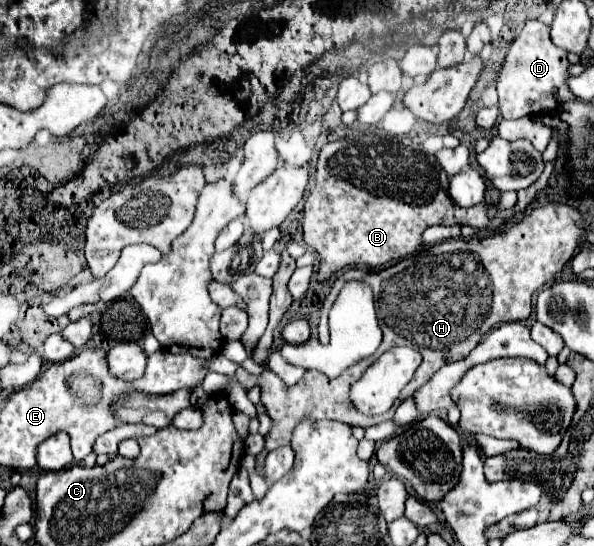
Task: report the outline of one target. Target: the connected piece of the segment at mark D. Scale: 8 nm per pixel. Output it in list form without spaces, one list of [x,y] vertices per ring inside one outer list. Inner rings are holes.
[[[527,21],[521,35],[511,45],[507,63],[499,75],[497,93],[501,115],[505,119],[519,119],[525,115],[551,113],[559,107],[559,103],[575,99],[571,91],[567,91],[567,67],[567,53],[553,45],[553,41],[549,39],[549,27],[539,21]],[[519,39],[525,39],[523,47],[519,47]]]

